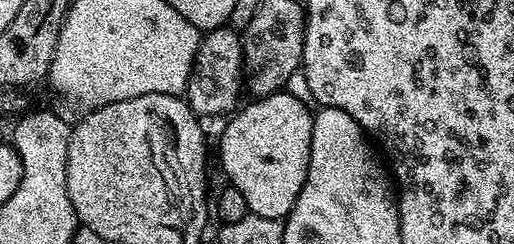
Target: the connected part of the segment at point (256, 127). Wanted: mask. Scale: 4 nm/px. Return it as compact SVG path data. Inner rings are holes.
M285 89L282 91L275 91L273 95L266 96L265 99L253 98L252 103L245 102L227 120L228 123L224 127L224 132L220 135L220 163L224 166L224 175L228 178L227 182L234 189L238 189L238 193L242 193L242 197L246 197L246 205L249 212L257 214L259 217L268 217L278 220L283 220L290 213L290 209L294 205L294 201L298 201L298 193L302 193L302 185L306 181L306 173L310 165L310 137L312 136L312 117L313 112L308 111L308 107L296 95L291 95L291 90Z

